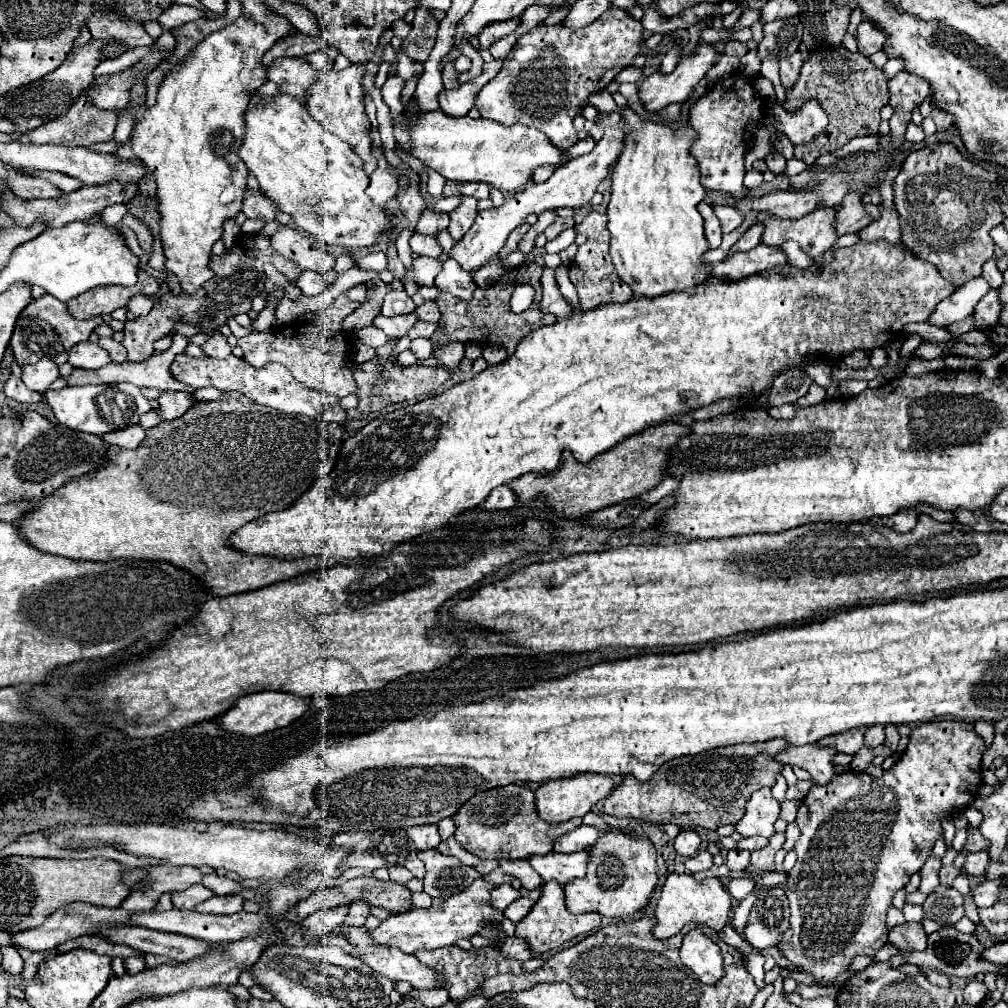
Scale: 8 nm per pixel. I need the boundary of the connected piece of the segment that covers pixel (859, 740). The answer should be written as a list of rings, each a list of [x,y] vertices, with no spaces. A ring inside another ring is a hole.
[[[853,728],[849,732],[843,732],[841,736],[829,736],[829,740],[819,740],[819,746],[835,748],[837,752],[855,754],[863,746],[863,730],[865,728]]]

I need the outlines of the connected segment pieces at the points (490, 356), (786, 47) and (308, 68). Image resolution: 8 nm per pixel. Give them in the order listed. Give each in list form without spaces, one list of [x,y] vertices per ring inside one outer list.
[[[487,346],[484,349],[482,356],[489,366],[495,366],[507,358],[507,352],[502,347]]]
[[[797,16],[785,20],[773,20],[763,26],[763,40],[757,46],[759,60],[765,60],[769,54],[777,56],[777,60],[787,58],[799,50],[803,34],[803,24]]]
[[[277,58],[267,70],[267,78],[273,80],[283,94],[305,102],[305,88],[317,80],[317,72],[305,58]]]

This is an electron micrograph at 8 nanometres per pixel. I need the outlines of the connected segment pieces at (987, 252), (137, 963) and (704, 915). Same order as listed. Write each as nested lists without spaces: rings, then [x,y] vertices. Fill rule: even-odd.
[[[949,142],[935,144],[931,148],[921,148],[909,154],[901,172],[893,180],[893,194],[905,246],[917,258],[933,264],[939,270],[939,274],[957,288],[981,276],[981,266],[993,258],[993,248],[995,248],[989,230],[1001,224],[1005,218],[1001,212],[1001,202],[1005,200],[1005,192],[1001,190],[995,172],[985,172],[979,164],[965,160],[957,152],[957,148]]]
[[[139,956],[139,958],[125,958],[123,964],[125,964],[125,970],[127,970],[129,974],[137,974],[137,972],[143,972],[143,970],[145,970],[145,960],[143,960],[143,956]]]
[[[669,874],[665,886],[661,888],[661,898],[655,908],[655,936],[657,938],[671,938],[679,934],[679,930],[689,924],[689,922],[699,922],[709,926],[715,932],[721,932],[731,914],[731,896],[725,890],[723,882],[719,878],[705,878],[705,880],[695,880],[691,874]]]

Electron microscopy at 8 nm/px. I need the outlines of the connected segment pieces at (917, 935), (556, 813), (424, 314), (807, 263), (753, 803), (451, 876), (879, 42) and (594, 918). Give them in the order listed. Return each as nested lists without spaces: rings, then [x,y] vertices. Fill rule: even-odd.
[[[905,922],[889,932],[889,940],[901,950],[925,950],[927,934],[919,922]]]
[[[579,774],[573,778],[549,780],[549,782],[541,784],[535,792],[537,812],[543,820],[549,820],[549,822],[563,822],[563,820],[571,820],[575,816],[583,818],[597,802],[607,798],[617,786],[619,786],[619,782],[615,782],[611,776],[601,776],[601,774]]]
[[[427,300],[423,306],[415,308],[415,314],[417,314],[417,318],[419,318],[419,320],[423,320],[423,322],[435,322],[435,324],[437,324],[437,322],[439,322],[439,318],[441,318],[437,304],[435,304],[435,302],[431,302],[431,300]]]
[[[789,242],[789,244],[783,244],[781,248],[789,256],[789,264],[791,266],[795,266],[795,268],[811,268],[813,266],[813,258],[805,256],[805,252],[801,252],[801,248],[797,244]]]
[[[771,788],[753,792],[747,802],[747,812],[737,824],[737,832],[743,836],[773,836],[773,824],[779,818],[779,802],[771,796]]]
[[[421,850],[419,860],[423,860],[427,868],[423,884],[431,898],[449,898],[481,878],[475,868],[461,864],[457,858],[445,856],[439,850]]]
[[[865,20],[859,24],[857,28],[857,46],[859,46],[859,52],[863,56],[869,56],[869,54],[875,54],[883,48],[885,44],[885,36],[883,32],[877,32],[877,28],[873,28],[871,24],[867,24]]]
[[[549,882],[549,884],[543,886],[543,896],[533,906],[533,910],[517,924],[515,936],[523,938],[529,944],[529,948],[533,950],[533,954],[543,954],[543,952],[559,950],[567,940],[573,940],[577,936],[593,932],[599,924],[601,924],[601,916],[597,916],[595,912],[589,912],[589,914],[571,914],[565,908],[563,888],[559,884]]]

